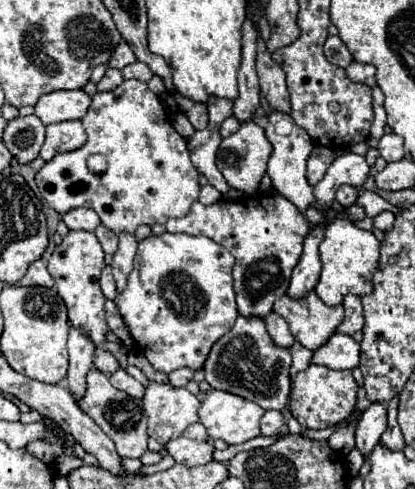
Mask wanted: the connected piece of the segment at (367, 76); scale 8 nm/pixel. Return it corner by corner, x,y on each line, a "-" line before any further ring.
351,63
345,69
347,77
353,83
365,83
369,87
375,87
375,67
373,65
363,65
363,63

